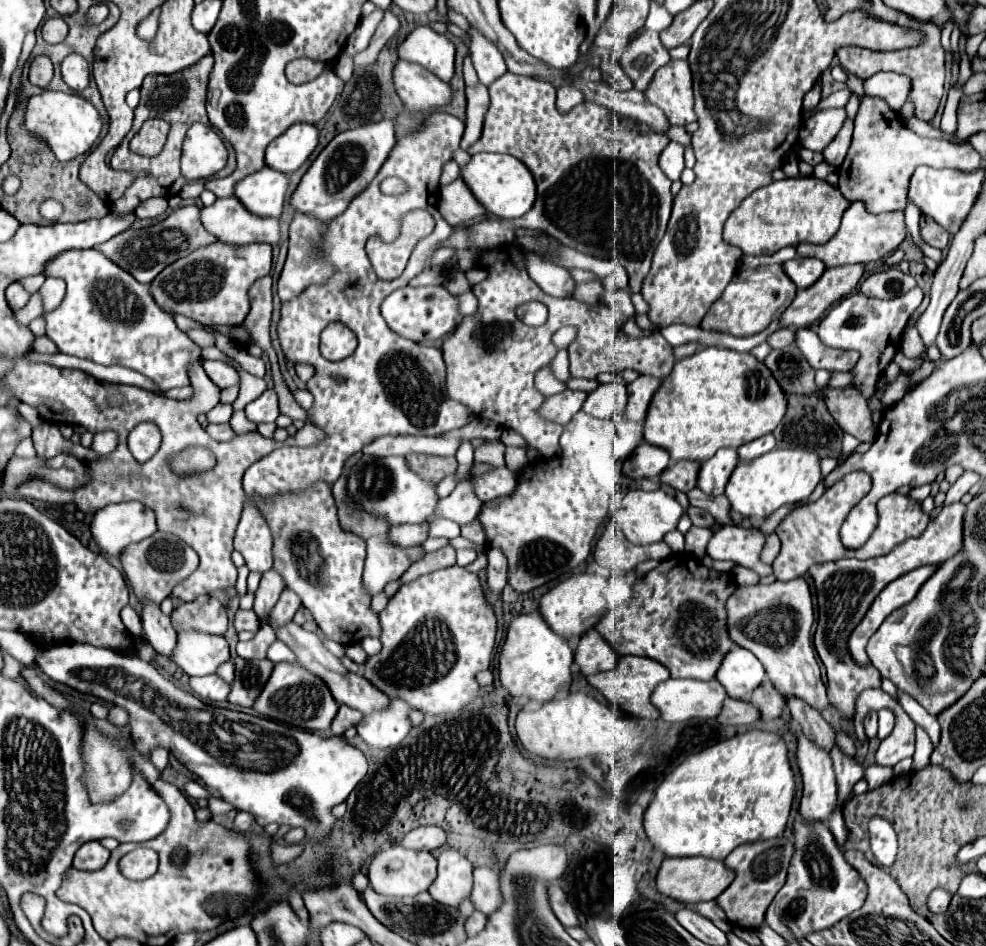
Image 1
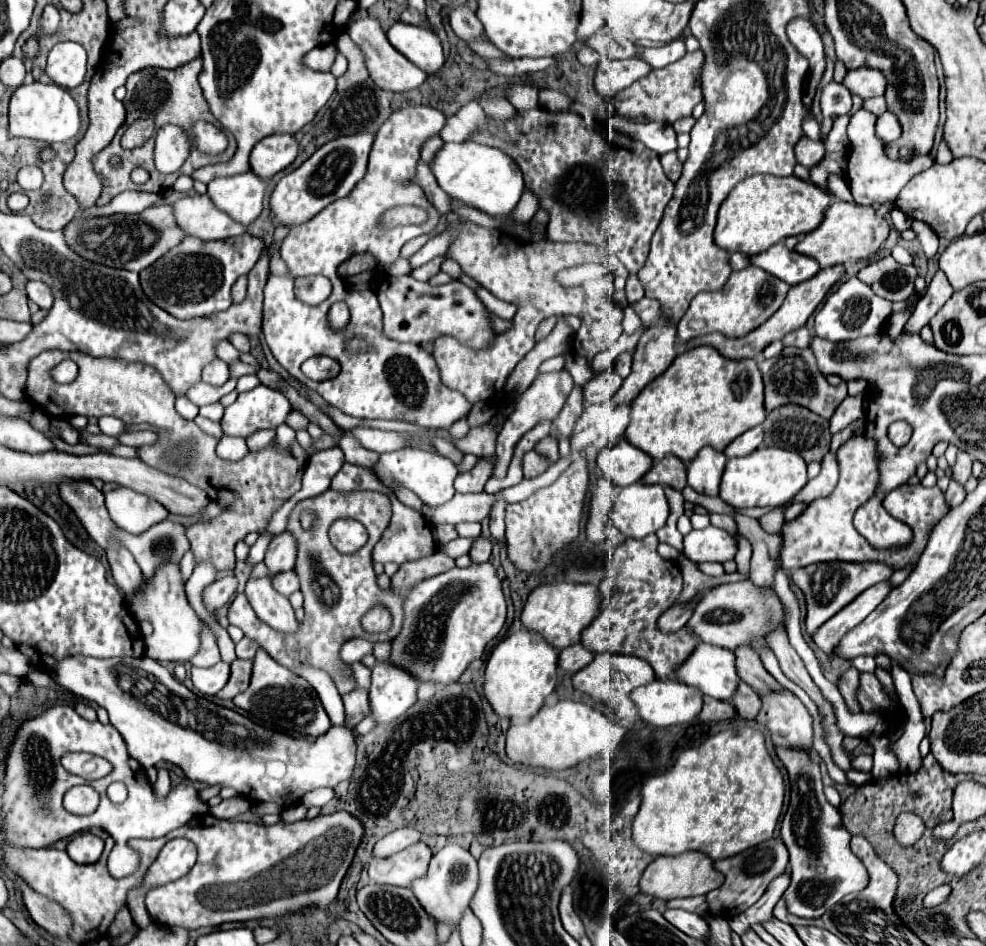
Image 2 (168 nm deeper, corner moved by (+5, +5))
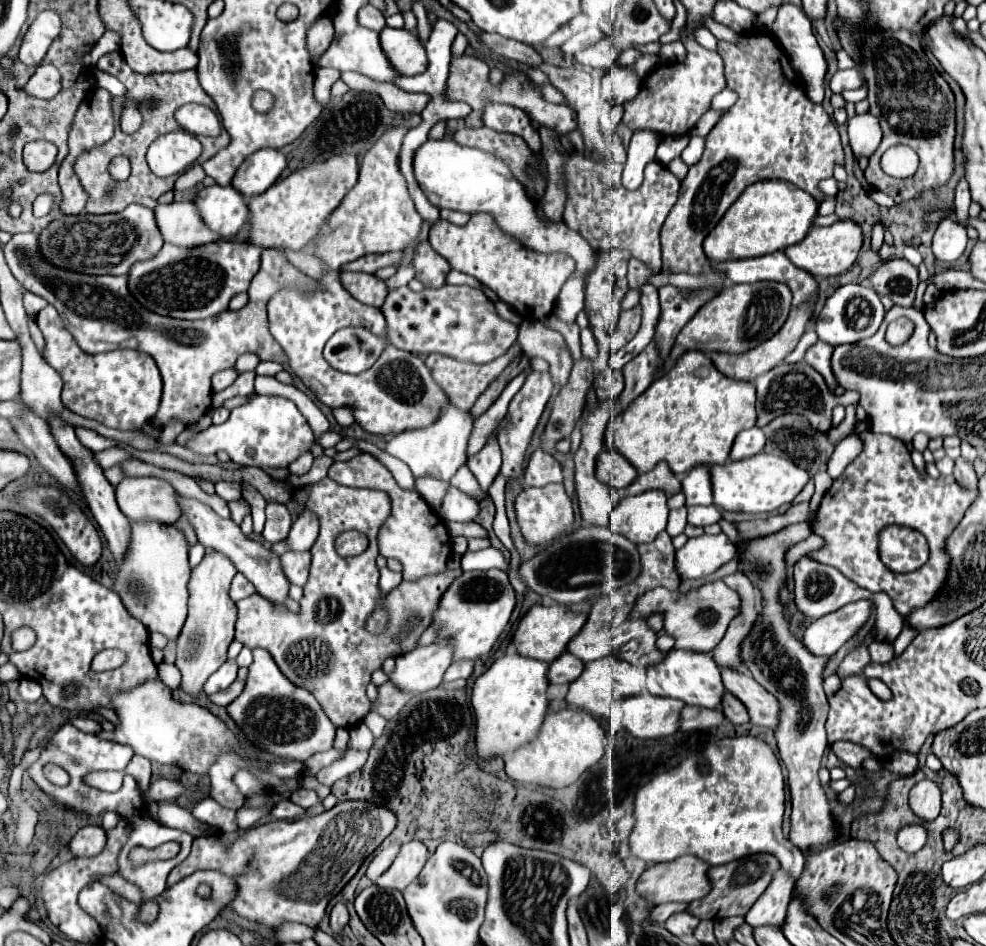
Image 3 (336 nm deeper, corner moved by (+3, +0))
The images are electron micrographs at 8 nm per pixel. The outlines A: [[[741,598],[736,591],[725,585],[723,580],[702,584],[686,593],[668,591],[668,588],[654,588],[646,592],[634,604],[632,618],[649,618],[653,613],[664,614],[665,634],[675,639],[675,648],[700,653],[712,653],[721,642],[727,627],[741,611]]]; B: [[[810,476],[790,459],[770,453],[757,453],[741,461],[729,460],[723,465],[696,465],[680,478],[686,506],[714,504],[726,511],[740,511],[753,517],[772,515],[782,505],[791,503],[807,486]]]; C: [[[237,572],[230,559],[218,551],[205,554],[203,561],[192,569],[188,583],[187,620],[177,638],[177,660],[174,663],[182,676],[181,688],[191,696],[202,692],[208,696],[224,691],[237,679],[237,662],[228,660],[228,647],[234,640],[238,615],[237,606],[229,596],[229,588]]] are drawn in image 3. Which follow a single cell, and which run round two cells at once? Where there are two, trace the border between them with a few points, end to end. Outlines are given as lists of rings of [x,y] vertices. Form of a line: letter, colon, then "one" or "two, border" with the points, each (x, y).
A: one
B: two, border (711, 466), (709, 478), (714, 503)
C: two, border (228, 660), (203, 683), (202, 691)

